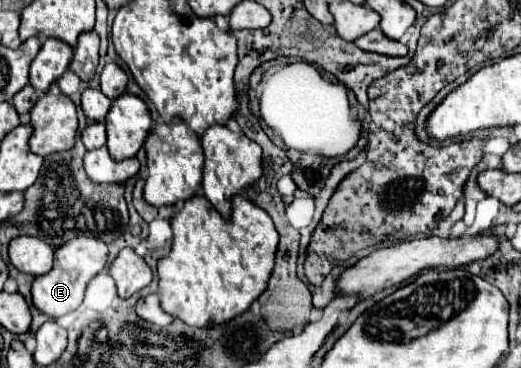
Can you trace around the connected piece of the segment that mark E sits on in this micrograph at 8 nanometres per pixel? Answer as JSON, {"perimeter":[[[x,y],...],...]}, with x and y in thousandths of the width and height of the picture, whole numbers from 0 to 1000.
{"perimeter":[[[146,644],[131,660],[123,660],[115,677],[107,677],[107,704],[104,726],[96,742],[77,747],[61,769],[61,823],[73,834],[81,851],[96,861],[119,861],[127,851],[138,851],[154,834],[161,813],[165,774],[180,747],[188,747],[207,704],[207,671],[200,655],[184,644]]]}

